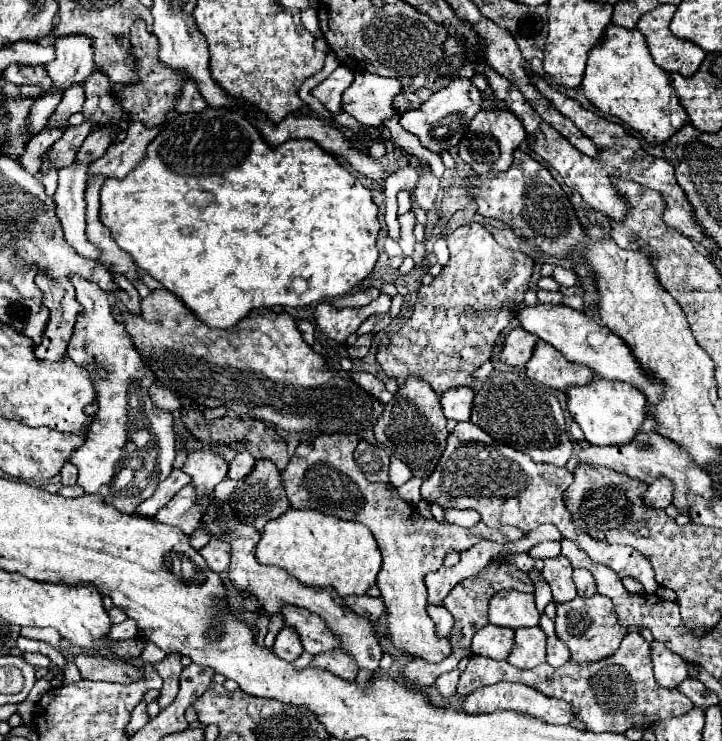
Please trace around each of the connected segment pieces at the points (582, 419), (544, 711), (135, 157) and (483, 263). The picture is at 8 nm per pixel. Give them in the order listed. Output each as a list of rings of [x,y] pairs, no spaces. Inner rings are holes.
[[[592,379],[586,385],[574,385],[568,387],[568,411],[574,417],[574,421],[584,431],[586,439],[592,445],[620,445],[630,443],[634,435],[638,433],[644,417],[644,405],[646,397],[636,389],[630,387],[630,383],[618,383],[608,379]]]
[[[496,683],[496,685],[490,685],[490,687],[480,687],[478,691],[470,693],[464,697],[464,711],[468,713],[494,713],[498,709],[514,709],[514,711],[522,711],[526,715],[532,715],[532,717],[538,717],[546,723],[554,723],[554,725],[566,725],[574,719],[574,711],[570,709],[570,705],[566,701],[560,701],[560,699],[550,699],[546,695],[542,695],[540,691],[532,689],[532,687],[526,687],[522,683]]]
[[[130,123],[128,135],[120,143],[112,143],[108,151],[94,161],[88,167],[88,177],[90,175],[102,175],[102,177],[126,177],[142,159],[146,153],[146,145],[160,133],[162,127],[146,129],[142,123]]]
[[[466,223],[456,231],[448,233],[444,239],[450,249],[450,261],[442,267],[440,275],[434,277],[430,285],[420,285],[412,317],[398,333],[390,337],[388,345],[382,347],[376,355],[386,377],[396,379],[398,387],[402,387],[408,377],[418,377],[430,383],[430,387],[438,395],[448,389],[462,385],[470,387],[474,383],[472,371],[478,369],[482,363],[490,361],[492,347],[496,345],[500,333],[508,327],[512,319],[510,311],[502,309],[502,301],[524,301],[524,291],[528,289],[528,281],[534,267],[534,261],[528,255],[502,247],[480,223]]]

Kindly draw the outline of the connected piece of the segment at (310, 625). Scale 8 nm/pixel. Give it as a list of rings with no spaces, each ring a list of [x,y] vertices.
[[[292,605],[282,607],[282,615],[286,619],[286,625],[298,629],[302,645],[308,653],[318,655],[340,649],[340,639],[332,635],[332,631],[326,627],[326,621],[322,621],[318,615]]]

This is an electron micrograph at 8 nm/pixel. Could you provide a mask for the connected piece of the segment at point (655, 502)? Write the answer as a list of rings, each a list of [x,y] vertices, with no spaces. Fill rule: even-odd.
[[[668,479],[654,481],[644,493],[644,507],[664,509],[670,505],[670,501],[672,501],[672,485]]]

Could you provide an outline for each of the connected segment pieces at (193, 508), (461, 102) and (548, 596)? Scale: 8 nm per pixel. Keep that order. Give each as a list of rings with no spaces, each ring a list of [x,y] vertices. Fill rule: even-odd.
[[[186,485],[170,499],[170,503],[166,503],[158,511],[156,519],[166,525],[176,525],[186,535],[192,535],[200,527],[200,517],[204,513],[204,509],[194,501],[196,501],[196,491],[192,485]]]
[[[456,79],[456,81],[450,81],[448,87],[434,93],[418,109],[406,111],[400,117],[400,125],[408,133],[416,135],[426,149],[440,155],[442,151],[448,151],[450,147],[454,147],[460,141],[460,137],[466,133],[466,127],[472,121],[472,117],[482,109],[480,105],[482,105],[482,95],[472,85],[472,81],[470,79]]]
[[[544,579],[534,581],[534,595],[536,595],[536,607],[540,613],[544,613],[544,607],[552,601],[552,591],[550,585]]]

